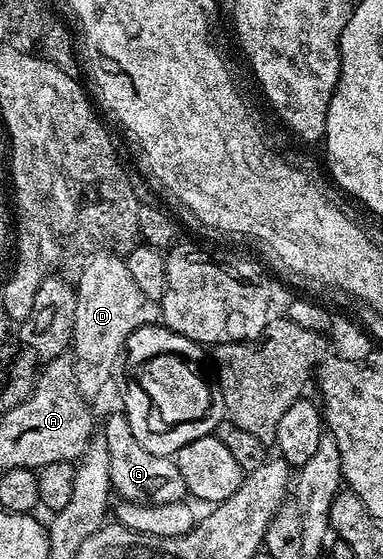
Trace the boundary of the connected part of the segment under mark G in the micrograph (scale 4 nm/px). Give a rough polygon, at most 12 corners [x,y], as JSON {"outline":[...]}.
{"outline":[[112,414],[102,437],[123,501],[179,502],[186,491],[171,457],[146,452],[128,417]]}

